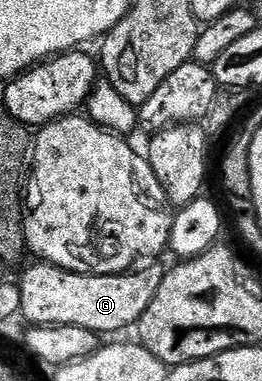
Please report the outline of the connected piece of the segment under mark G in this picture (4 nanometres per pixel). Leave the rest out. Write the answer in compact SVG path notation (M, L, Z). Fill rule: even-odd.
M34 261L16 283L20 291L21 318L26 318L27 324L35 327L80 325L80 329L99 333L133 328L144 309L148 309L152 297L156 297L164 274L163 268L158 267L137 271L124 275L81 275L45 261Z

